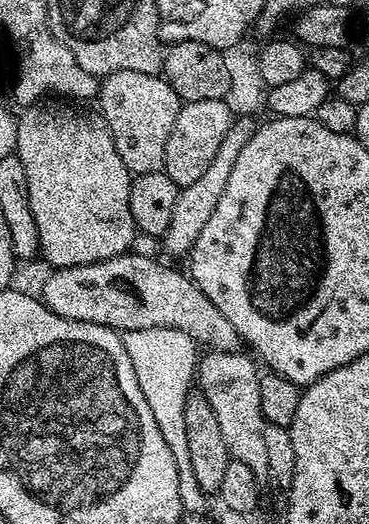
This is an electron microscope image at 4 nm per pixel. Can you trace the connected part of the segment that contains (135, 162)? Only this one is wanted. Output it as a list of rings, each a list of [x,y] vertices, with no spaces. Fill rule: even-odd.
[[[119,70],[104,77],[99,84],[99,115],[105,120],[114,140],[115,150],[133,174],[158,171],[165,163],[167,138],[175,126],[181,101],[165,81],[164,75],[139,74],[139,70]]]

